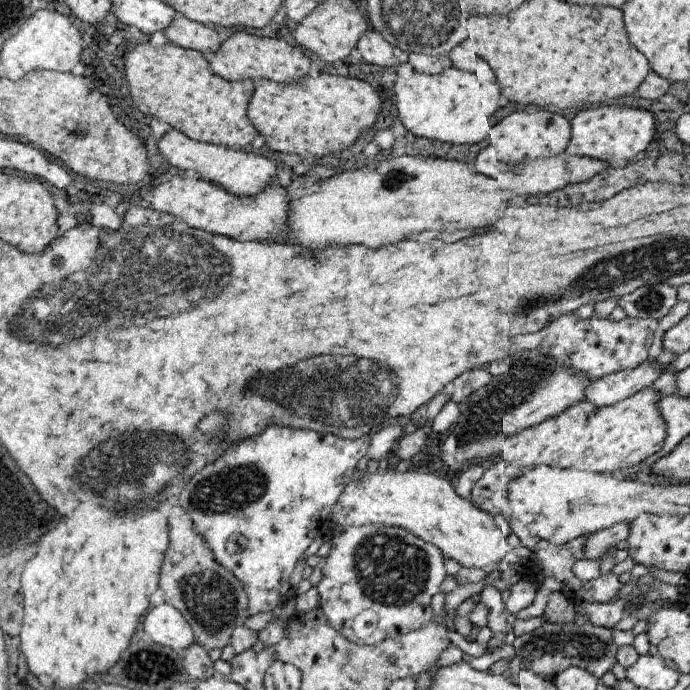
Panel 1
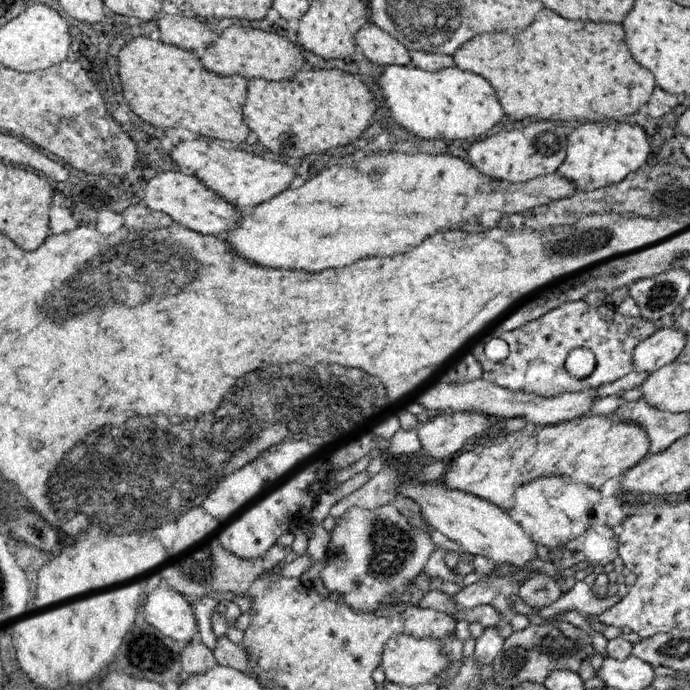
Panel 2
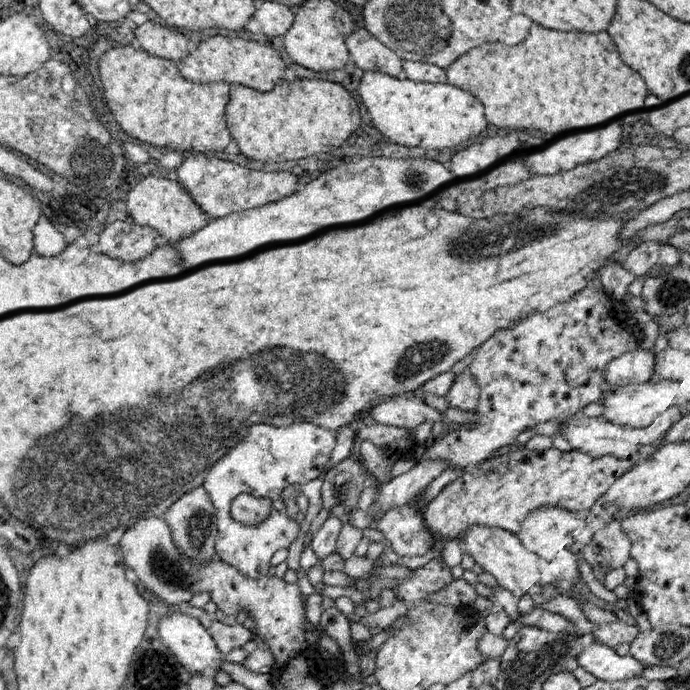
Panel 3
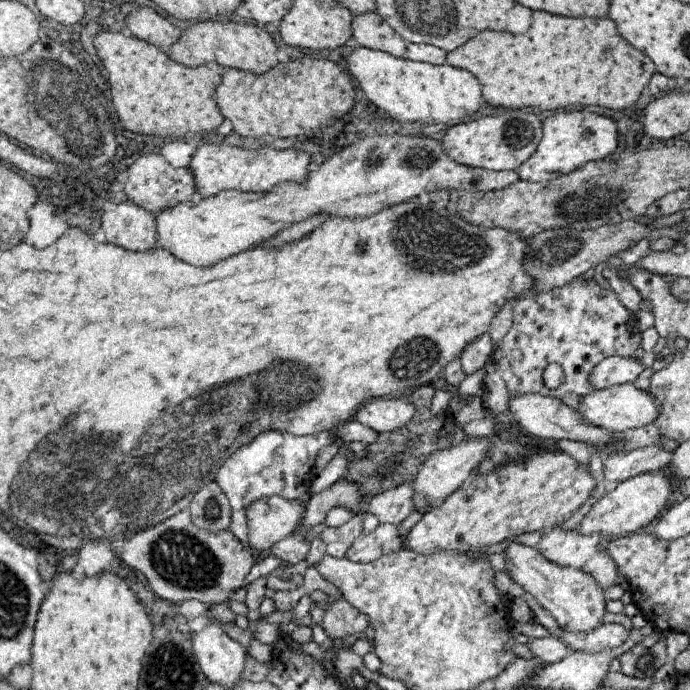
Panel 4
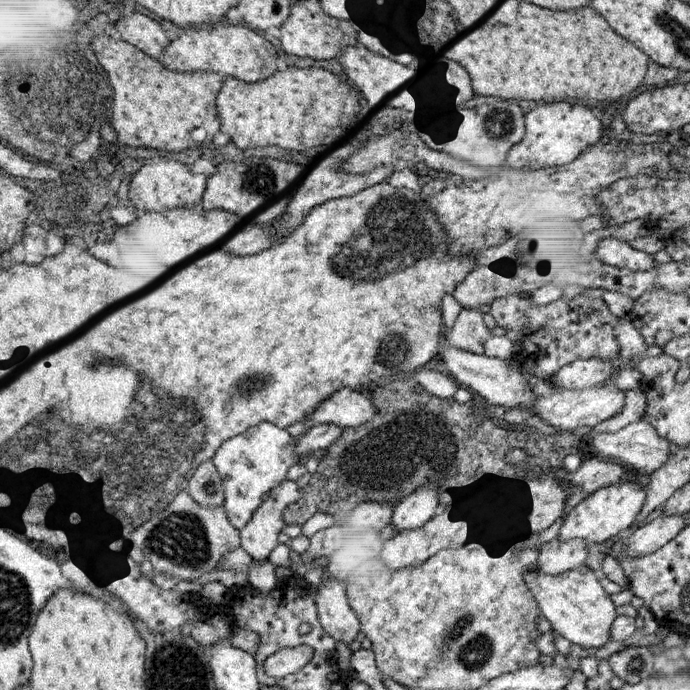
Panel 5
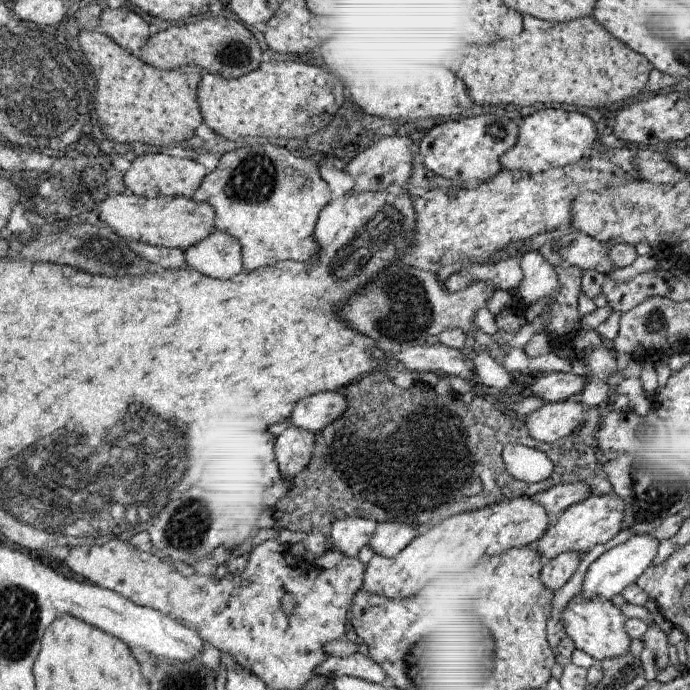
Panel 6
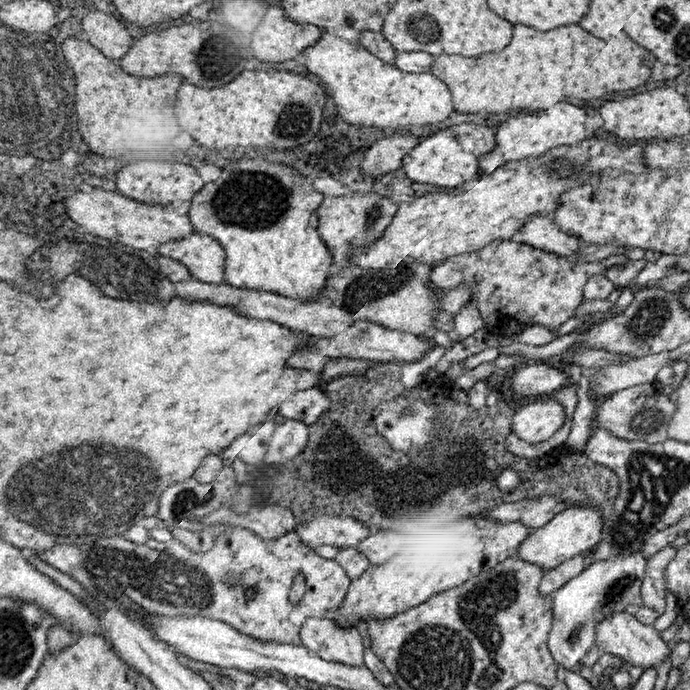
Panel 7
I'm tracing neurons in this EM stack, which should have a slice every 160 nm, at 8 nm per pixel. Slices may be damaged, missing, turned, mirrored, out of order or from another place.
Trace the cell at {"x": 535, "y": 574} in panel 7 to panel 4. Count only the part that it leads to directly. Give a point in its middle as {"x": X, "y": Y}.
{"x": 439, "y": 626}

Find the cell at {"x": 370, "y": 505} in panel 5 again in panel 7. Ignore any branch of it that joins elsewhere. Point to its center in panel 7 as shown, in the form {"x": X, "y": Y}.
{"x": 343, "y": 533}

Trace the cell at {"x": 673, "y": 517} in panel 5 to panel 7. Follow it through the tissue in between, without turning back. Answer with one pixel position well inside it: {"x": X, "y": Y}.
{"x": 608, "y": 586}

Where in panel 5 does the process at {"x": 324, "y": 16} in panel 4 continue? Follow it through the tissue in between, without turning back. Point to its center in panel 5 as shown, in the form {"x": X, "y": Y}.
{"x": 311, "y": 32}

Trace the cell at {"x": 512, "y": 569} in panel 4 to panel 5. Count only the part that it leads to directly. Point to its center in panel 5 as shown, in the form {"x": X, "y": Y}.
{"x": 575, "y": 603}

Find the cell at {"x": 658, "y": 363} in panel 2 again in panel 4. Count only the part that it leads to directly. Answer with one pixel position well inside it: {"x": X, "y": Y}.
{"x": 615, "y": 371}

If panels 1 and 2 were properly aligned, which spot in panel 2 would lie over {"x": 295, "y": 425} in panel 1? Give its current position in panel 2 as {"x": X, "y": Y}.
{"x": 304, "y": 433}

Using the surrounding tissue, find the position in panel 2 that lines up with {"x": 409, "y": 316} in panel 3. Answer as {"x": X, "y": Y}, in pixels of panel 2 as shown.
{"x": 429, "y": 335}

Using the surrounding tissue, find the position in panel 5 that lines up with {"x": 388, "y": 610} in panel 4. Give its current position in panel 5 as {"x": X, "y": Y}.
{"x": 386, "y": 607}

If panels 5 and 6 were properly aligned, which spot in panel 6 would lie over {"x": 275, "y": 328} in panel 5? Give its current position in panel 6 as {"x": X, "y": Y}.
{"x": 281, "y": 336}

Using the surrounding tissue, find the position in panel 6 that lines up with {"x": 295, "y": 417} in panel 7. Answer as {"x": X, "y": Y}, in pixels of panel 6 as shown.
{"x": 288, "y": 424}

